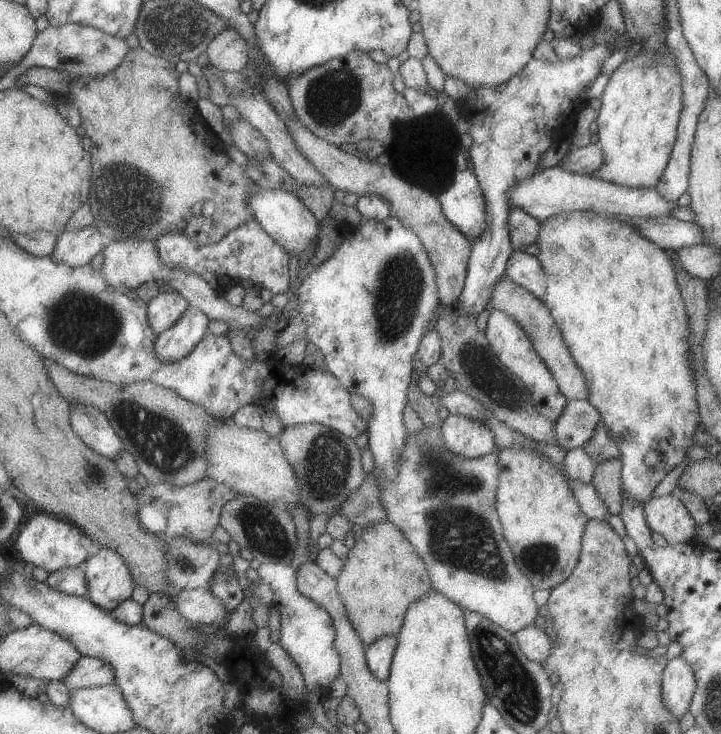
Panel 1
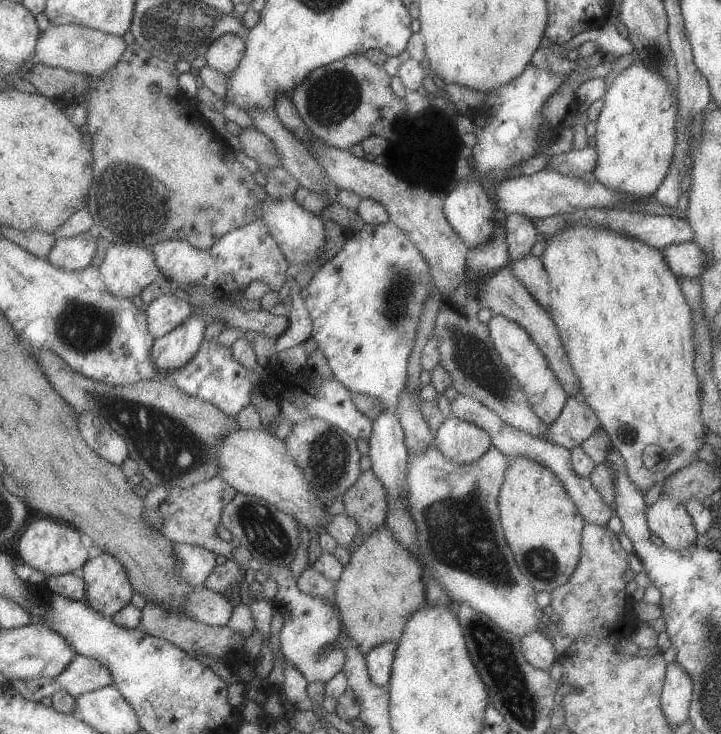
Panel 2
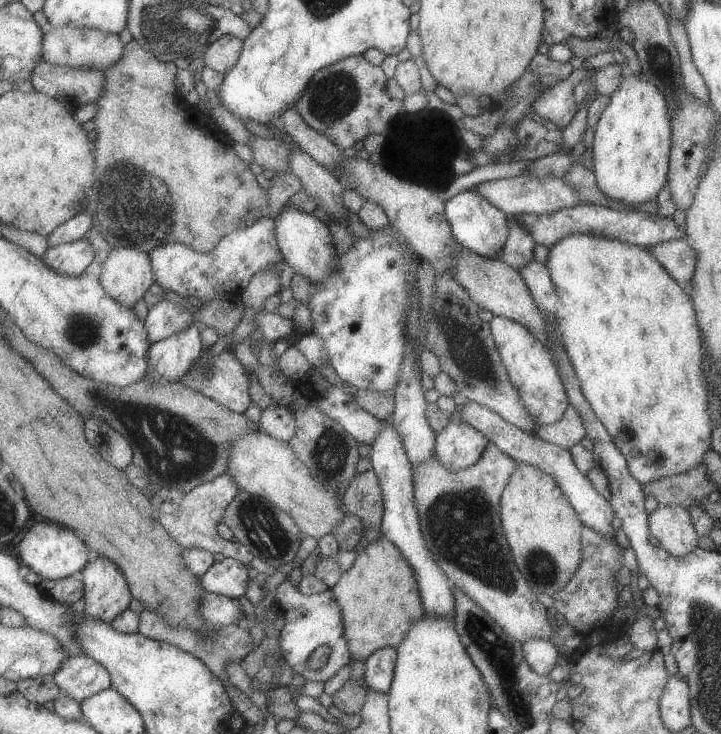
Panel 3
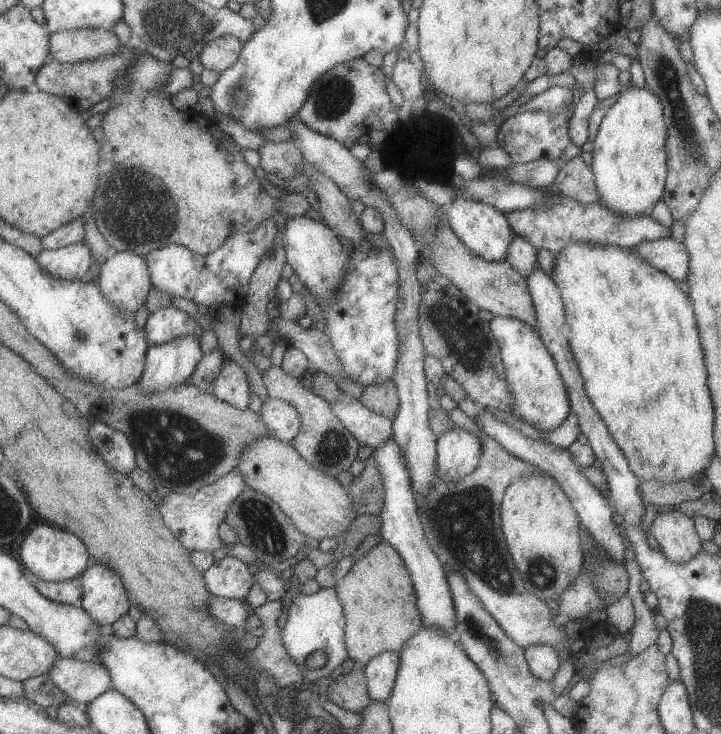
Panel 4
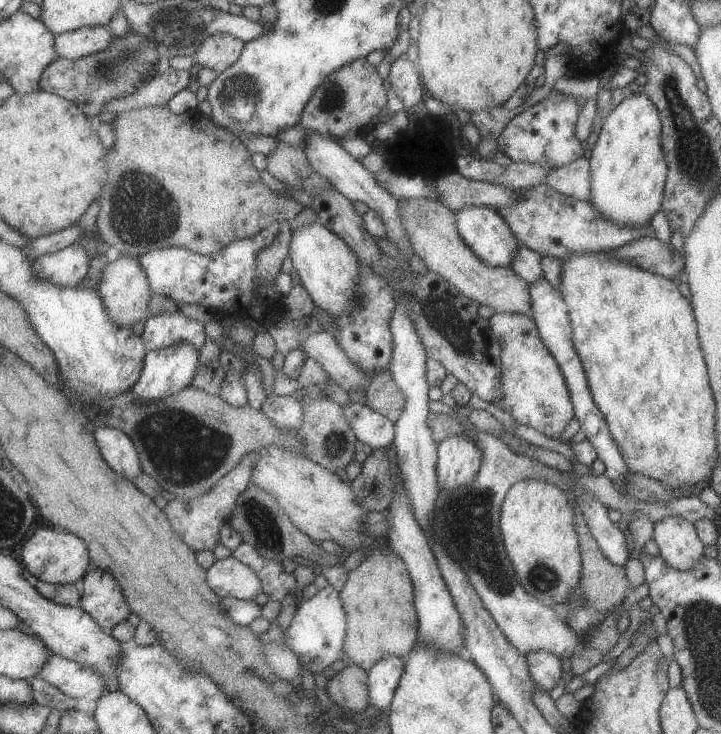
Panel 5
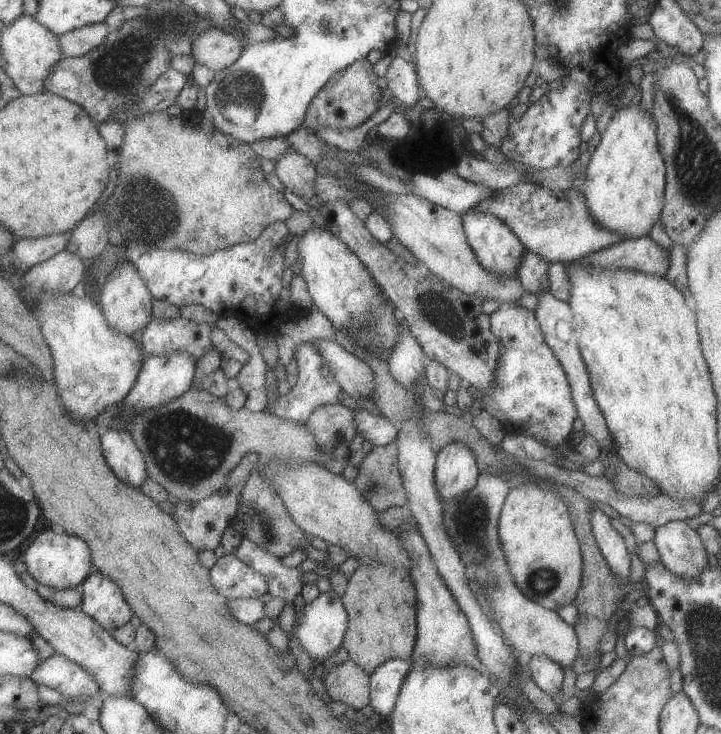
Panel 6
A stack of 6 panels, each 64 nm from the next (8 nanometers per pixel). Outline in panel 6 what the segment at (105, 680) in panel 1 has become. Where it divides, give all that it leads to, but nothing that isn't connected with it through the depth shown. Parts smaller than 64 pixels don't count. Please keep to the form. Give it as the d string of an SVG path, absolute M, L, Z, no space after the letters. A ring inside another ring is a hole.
M51 656L39 662L29 678L37 686L47 686L59 692L65 700L91 700L93 696L101 696L93 676L89 676L85 668L81 668L73 660L67 660L65 656Z

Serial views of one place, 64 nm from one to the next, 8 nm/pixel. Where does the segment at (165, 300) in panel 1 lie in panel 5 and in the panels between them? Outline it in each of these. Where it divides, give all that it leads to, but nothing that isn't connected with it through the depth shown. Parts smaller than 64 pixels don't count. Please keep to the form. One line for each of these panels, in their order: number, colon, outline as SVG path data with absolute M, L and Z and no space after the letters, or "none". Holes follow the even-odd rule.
2: M161 294L157 300L153 300L153 304L145 308L145 314L147 314L147 330L157 340L173 332L185 320L189 320L193 316L193 308L175 296Z
3: M163 300L161 304L155 304L149 308L149 314L145 318L145 332L149 334L149 342L155 344L173 334L187 330L191 324L193 324L193 318L185 308Z
4: M173 304L149 314L143 330L149 348L157 348L179 338L193 336L199 340L203 336L201 326L187 312L179 312Z
5: M173 312L163 316L147 316L141 340L147 352L165 350L183 342L191 344L199 352L207 342L207 336L203 332L203 322L195 322L179 312Z

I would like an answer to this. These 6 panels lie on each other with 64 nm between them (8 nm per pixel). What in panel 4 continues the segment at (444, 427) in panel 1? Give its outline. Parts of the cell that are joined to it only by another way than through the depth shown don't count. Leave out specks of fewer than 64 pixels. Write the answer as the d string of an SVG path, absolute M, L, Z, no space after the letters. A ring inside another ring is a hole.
M457 426L437 438L437 474L441 482L459 482L481 460L481 440Z

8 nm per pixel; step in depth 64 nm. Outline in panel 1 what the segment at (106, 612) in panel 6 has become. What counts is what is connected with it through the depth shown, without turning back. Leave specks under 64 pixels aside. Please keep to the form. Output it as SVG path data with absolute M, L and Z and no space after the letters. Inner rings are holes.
M103 546L95 556L87 558L83 564L89 588L87 600L91 600L97 608L103 608L111 614L117 604L131 598L135 582L125 560L115 550Z

